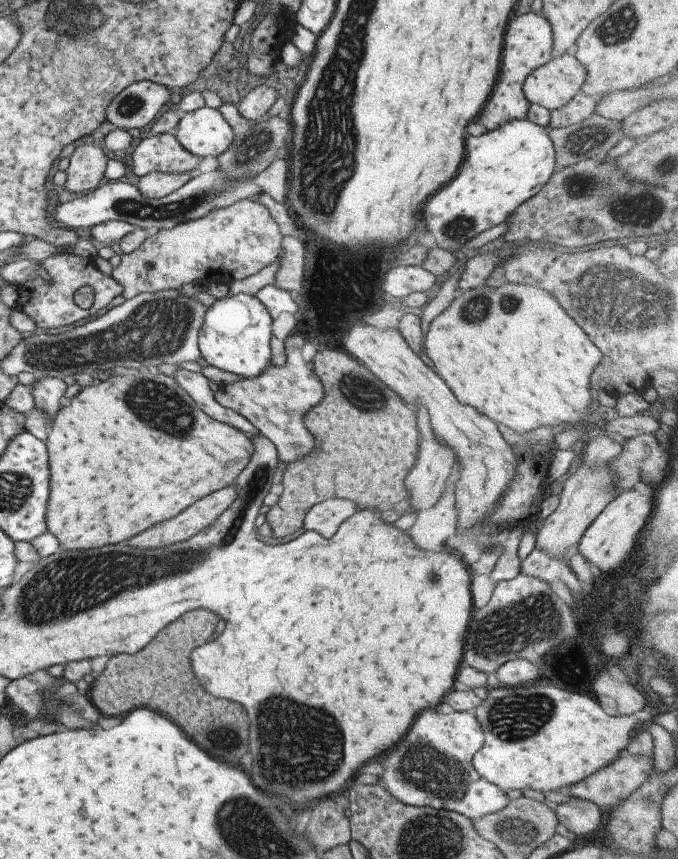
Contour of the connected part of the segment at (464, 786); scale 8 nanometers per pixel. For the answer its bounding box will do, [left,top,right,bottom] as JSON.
[380,710,512,821]

